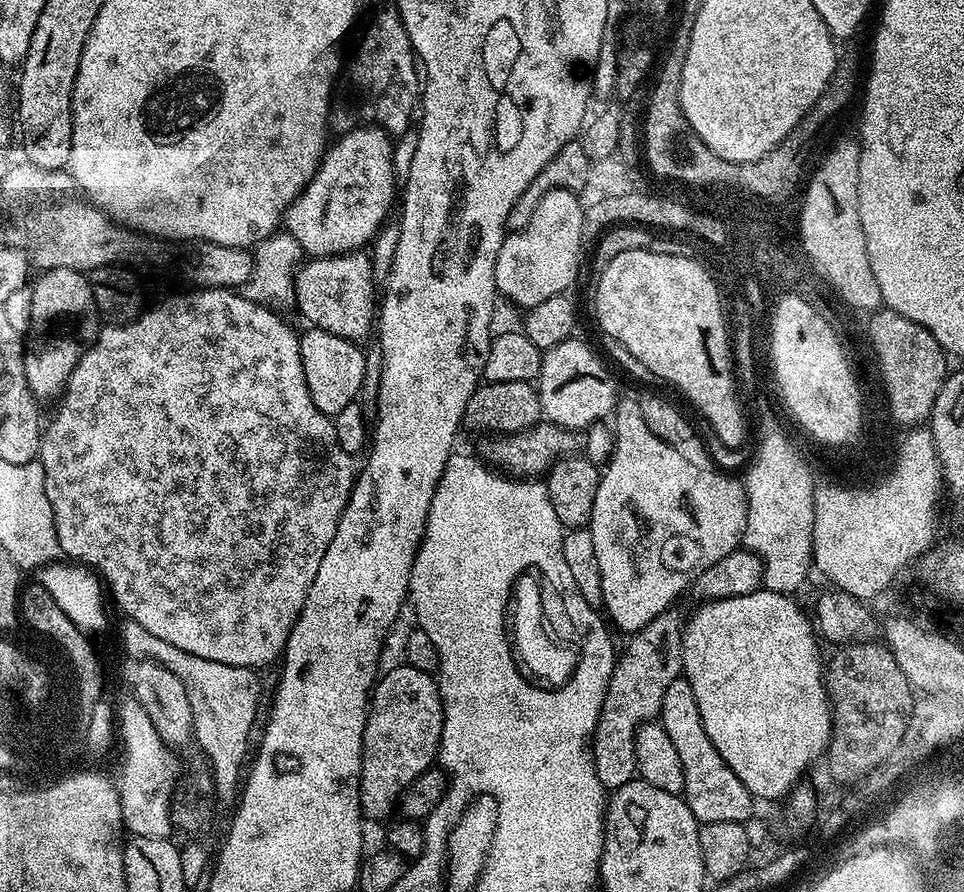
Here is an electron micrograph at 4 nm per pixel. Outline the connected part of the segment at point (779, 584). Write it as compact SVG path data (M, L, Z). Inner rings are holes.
M765 435L754 459L747 465L748 477L742 483L748 499L748 525L742 537L747 551L764 563L763 587L769 592L796 594L808 571L813 571L814 494L816 480L808 479L804 464L793 455L784 440Z

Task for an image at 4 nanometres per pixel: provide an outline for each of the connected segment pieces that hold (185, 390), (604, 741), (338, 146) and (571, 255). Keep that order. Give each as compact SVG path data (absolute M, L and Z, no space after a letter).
M198 288L198 289L195 289L195 290L184 290L184 291L188 291L188 292L184 292L184 293L182 293L182 294L181 294L181 296L172 296L172 297L170 297L170 298L169 298L169 300L164 300L164 301L162 301L162 302L161 302L161 304L160 304L160 305L158 305L158 306L157 306L157 308L152 308L152 307L149 307L149 308L148 308L148 309L147 309L147 310L145 310L145 311L143 311L143 312L141 312L141 313L140 313L140 315L139 315L139 316L137 316L137 317L136 317L136 319L135 319L135 320L130 320L130 321L128 321L128 323L127 323L127 324L114 324L114 323L109 323L109 324L108 324L108 325L107 325L107 326L104 326L104 327L101 327L101 328L100 328L100 329L99 329L99 331L97 331L97 334L96 334L96 338L95 338L95 340L93 340L93 341L92 341L92 343L91 343L91 344L89 344L89 345L87 345L87 347L85 347L85 349L84 349L84 353L83 353L83 354L82 354L82 358L81 358L81 359L80 359L80 361L79 361L79 362L78 362L78 366L74 366L74 370L73 370L73 371L72 371L72 373L71 373L71 374L70 374L70 378L69 378L69 379L68 379L68 384L67 384L67 386L66 386L66 387L65 387L65 388L64 388L64 390L63 390L63 393L62 393L62 395L61 395L61 396L60 396L60 397L59 397L59 400L58 400L58 403L57 403L57 404L56 404L56 405L55 405L55 407L56 407L56 406L57 406L57 408L56 408L56 413L54 413L54 414L53 414L53 416L52 416L52 421L50 421L50 422L49 422L49 424L48 424L48 421L47 421L47 424L46 424L46 427L45 427L45 428L44 428L44 429L43 429L43 432L42 432L42 435L41 435L41 437L40 437L40 450L39 450L39 453L38 453L38 459L39 459L39 461L40 461L40 465L42 465L42 467L44 467L44 485L45 485L45 486L46 486L46 498L48 498L48 499L49 499L49 500L50 500L50 510L51 510L51 511L52 511L52 513L53 513L53 514L54 514L54 530L55 530L55 531L56 531L56 533L57 533L57 534L58 534L58 546L59 546L59 547L60 547L60 551L61 551L61 553L63 553L63 555L64 555L64 556L65 556L65 557L67 557L67 559L68 559L68 560L69 560L69 561L72 561L72 562L75 562L75 563L76 563L76 564L78 564L78 565L83 565L83 566L85 566L85 568L88 568L88 569L91 569L91 570L93 570L93 572L95 572L95 573L96 573L96 574L97 574L97 576L98 576L98 577L99 577L99 578L100 578L100 580L101 580L101 581L103 581L103 583L104 583L104 584L105 584L105 585L106 585L106 588L107 588L107 591L108 591L108 592L109 592L109 593L110 593L110 596L111 596L111 592L110 592L110 591L112 591L112 596L113 596L113 598L114 598L114 599L116 599L116 604L117 604L117 606L118 606L118 607L120 607L120 608L121 608L121 610L122 610L122 611L124 611L124 612L125 612L125 613L124 613L124 614L123 614L123 615L124 615L124 616L125 616L125 617L127 617L127 619L129 619L129 620L133 620L133 621L134 621L134 622L138 622L138 626L142 626L142 627L143 627L143 628L145 628L145 630L147 630L147 632L149 632L149 633L150 633L150 634L154 634L154 638L162 638L162 642L170 642L170 643L171 643L171 644L173 644L173 646L178 646L178 650L186 650L186 654L198 654L198 658L210 658L210 659L211 659L211 660L213 660L213 661L214 661L214 662L226 662L226 663L227 663L227 664L229 664L229 665L230 665L230 666L242 666L242 667L243 667L243 668L254 668L254 669L257 669L257 670L260 670L260 669L263 669L263 668L262 668L262 666L263 666L263 664L268 664L268 663L270 663L270 662L271 662L271 660L272 660L272 659L274 659L274 658L275 658L275 656L276 656L276 659L277 659L277 657L279 657L279 656L280 656L280 655L281 655L281 653L283 653L283 651L284 651L284 647L285 647L285 646L286 646L286 642L287 642L287 641L288 641L288 635L289 635L289 634L290 634L290 630L291 630L291 629L292 629L292 627L293 627L293 626L294 626L294 622L295 622L295 621L296 621L296 619L297 619L297 618L298 618L298 617L300 617L300 611L301 611L301 610L302 610L302 606L303 606L303 605L304 605L304 603L305 603L305 602L306 602L306 594L307 594L307 593L308 593L308 591L309 591L309 590L310 590L310 586L311 586L311 585L312 585L312 583L313 583L313 582L314 582L314 574L318 574L318 566L319 566L319 565L320 565L320 563L322 563L322 554L326 554L326 546L330 546L330 538L334 538L334 530L338 530L338 522L339 522L339 521L340 521L340 515L341 515L341 514L342 514L342 510L343 510L343 509L344 509L344 507L345 507L345 506L346 506L346 502L347 502L347 501L348 501L348 499L349 499L349 498L350 498L350 494L351 494L351 493L352 493L352 486L353 486L353 483L354 483L354 468L353 468L353 472L352 472L352 460L354 460L354 456L353 456L353 453L351 453L351 452L347 452L347 451L346 451L346 450L342 450L342 446L338 446L338 434L337 434L337 433L336 433L336 425L335 425L335 423L334 423L334 420L333 420L333 417L330 417L330 416L328 416L328 415L327 415L327 414L326 414L326 413L323 413L323 412L322 412L322 410L318 410L318 407L316 407L316 405L315 405L315 404L314 404L314 401L313 401L313 399L312 399L312 397L311 397L311 394L310 394L310 390L308 390L308 389L307 389L307 382L306 382L306 374L304 374L304 373L303 373L303 366L302 366L302 354L301 354L301 353L300 353L300 336L299 336L299 335L298 335L298 332L297 332L297 330L296 330L296 332L295 332L295 330L294 330L294 329L292 329L292 328L291 328L291 326L290 326L290 325L288 325L288 324L287 324L287 322L286 322L286 321L284 321L284 320L279 320L279 318L278 318L278 317L276 317L276 316L279 316L279 315L277 315L277 313L276 313L276 312L275 312L275 311L273 311L273 309L271 309L271 308L269 308L269 307L267 307L267 306L265 306L265 305L263 305L263 304L257 304L257 303L256 303L256 301L255 301L255 300L249 300L249 299L248 299L248 297L247 297L247 296L245 296L245 295L243 295L243 294L241 294L241 293L240 293L240 292L239 292L239 291L236 291L236 290L233 290L233 289L230 289L230 288Z
M676 610L658 614L658 618L651 620L645 628L631 633L629 640L632 641L619 653L590 741L596 777L605 790L626 786L637 775L634 750L636 732L643 724L659 717L666 686L681 679L685 623L685 617L680 617Z
M364 125L343 133L327 149L319 170L310 183L288 207L283 218L285 231L302 246L309 257L337 256L343 252L359 251L369 245L387 221L387 214L398 194L398 183L393 170L393 139L376 125Z
M551 188L538 202L530 222L525 228L509 231L504 237L496 259L496 290L501 297L513 300L520 310L538 306L538 302L546 302L546 298L567 293L568 287L576 284L576 272L582 267L580 248L585 247L583 240L583 218L585 205L571 188Z

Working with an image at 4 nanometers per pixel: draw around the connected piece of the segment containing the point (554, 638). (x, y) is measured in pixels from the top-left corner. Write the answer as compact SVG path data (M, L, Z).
M521 566L520 576L510 574L506 578L506 590L502 608L502 636L514 648L512 668L520 682L530 682L547 694L554 682L566 684L572 678L572 672L578 668L578 638L572 630L572 624L566 622L562 614L554 614L554 602L558 602L558 588L549 582L544 572L532 574Z

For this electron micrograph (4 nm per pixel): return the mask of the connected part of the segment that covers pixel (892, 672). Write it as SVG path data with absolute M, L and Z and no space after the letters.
M849 642L837 647L832 661L826 664L826 687L832 706L832 738L826 749L826 761L832 776L843 786L851 786L856 780L870 773L886 760L906 731L911 714L914 689L902 672L902 666L894 662L894 654L884 642Z

